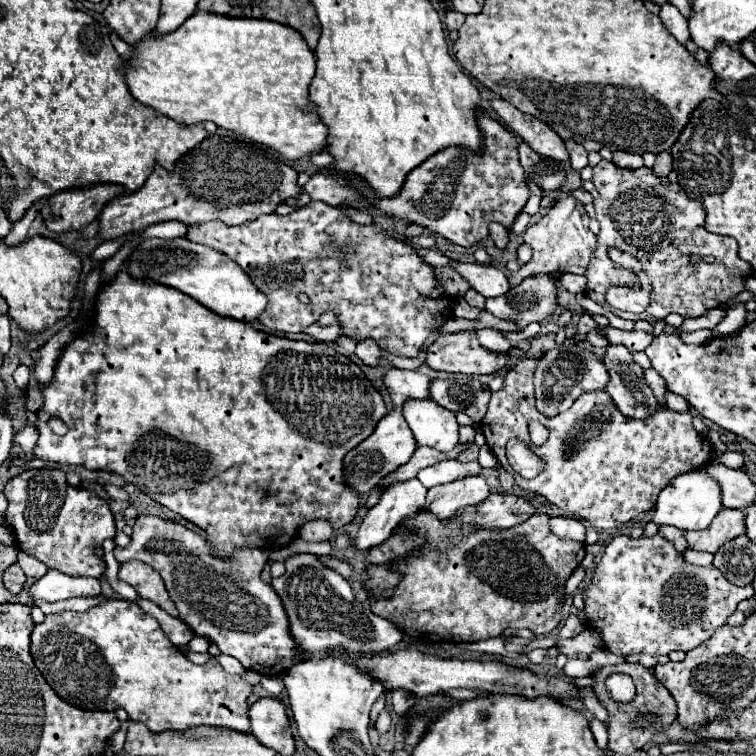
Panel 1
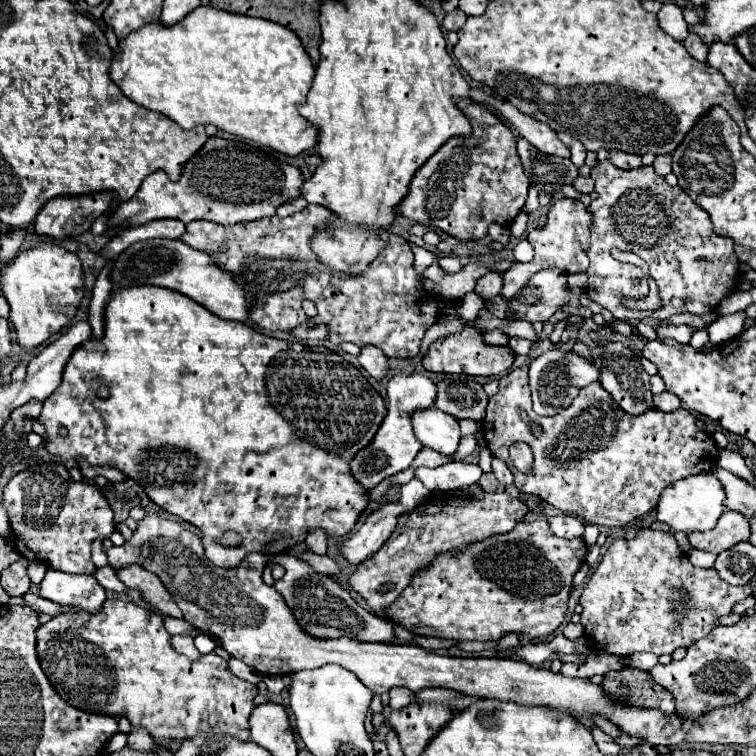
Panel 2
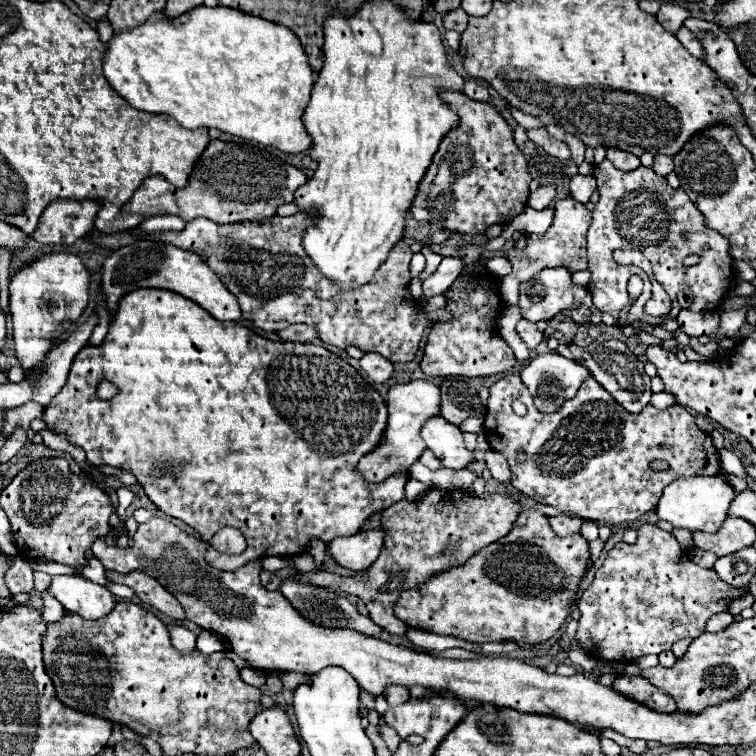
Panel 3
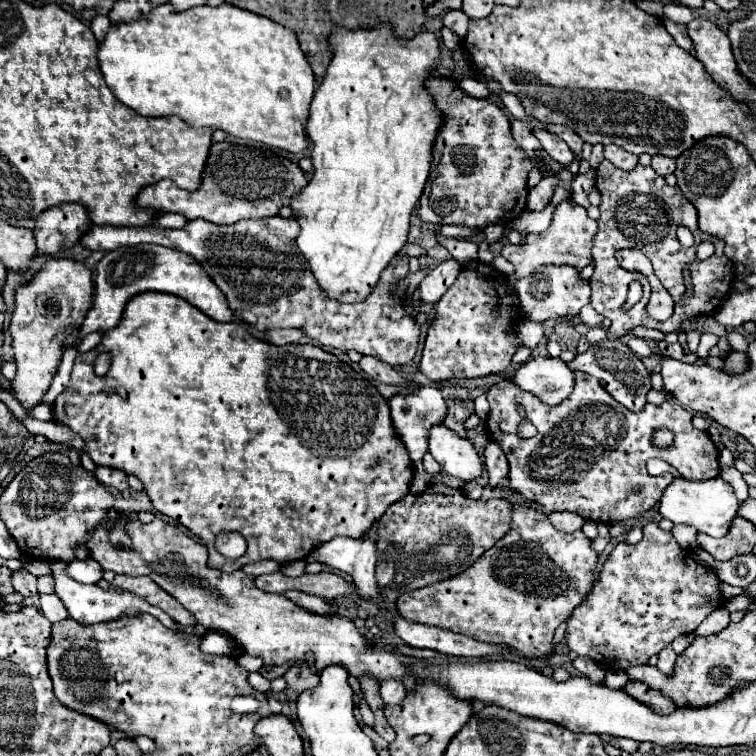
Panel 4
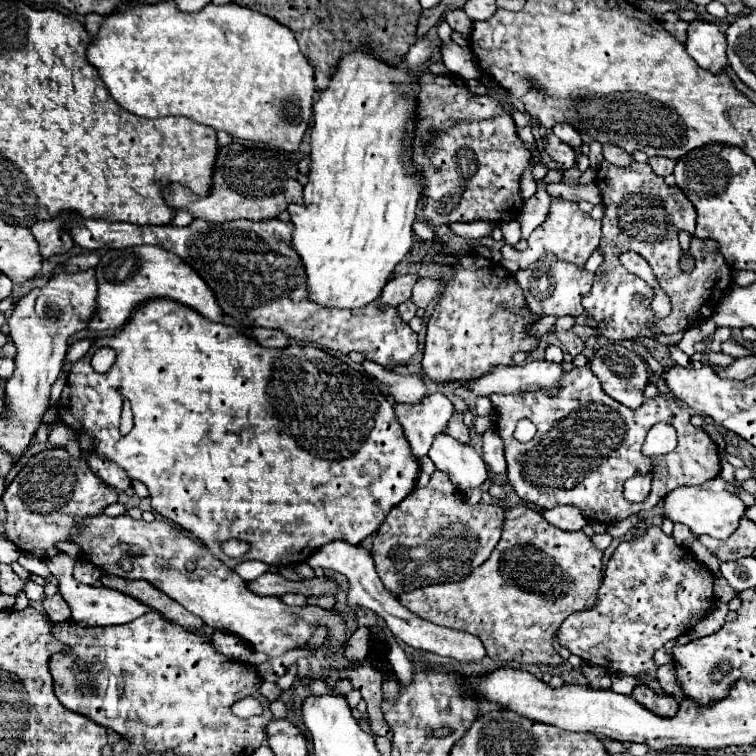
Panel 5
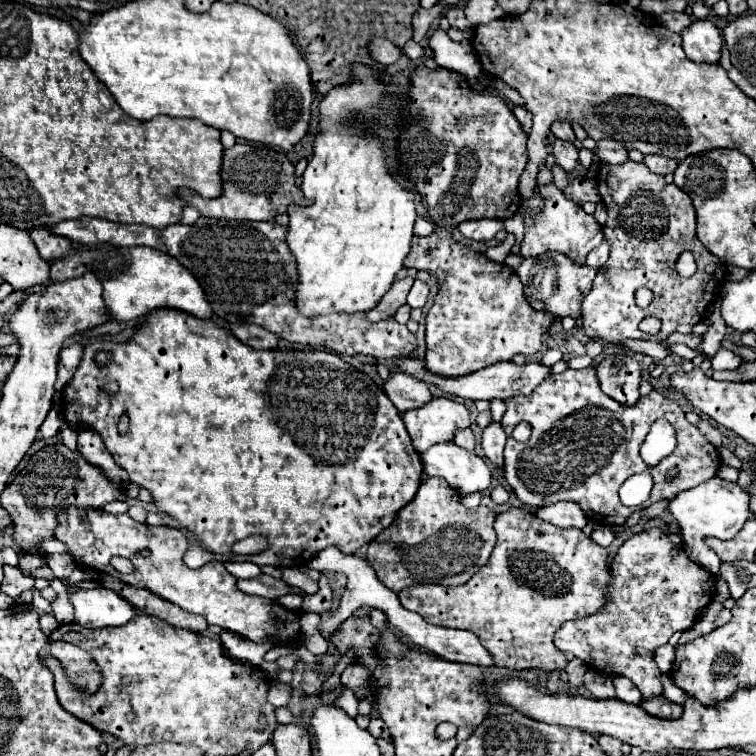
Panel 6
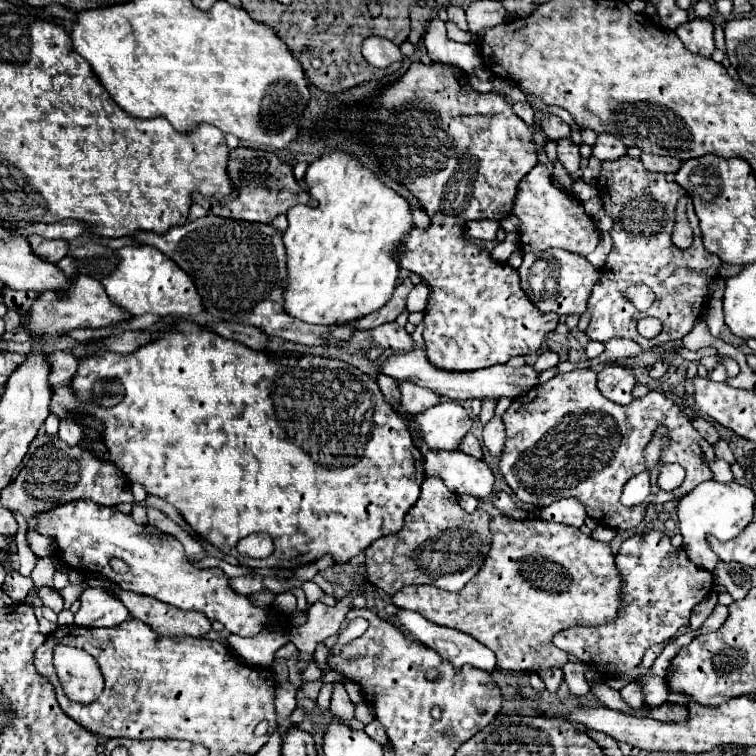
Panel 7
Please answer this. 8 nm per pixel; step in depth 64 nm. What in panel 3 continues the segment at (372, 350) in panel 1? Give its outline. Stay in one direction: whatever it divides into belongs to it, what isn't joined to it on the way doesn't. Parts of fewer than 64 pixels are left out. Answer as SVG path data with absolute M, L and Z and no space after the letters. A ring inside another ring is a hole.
M364 352L364 356L360 358L360 366L374 382L386 382L394 372L392 362L376 352Z

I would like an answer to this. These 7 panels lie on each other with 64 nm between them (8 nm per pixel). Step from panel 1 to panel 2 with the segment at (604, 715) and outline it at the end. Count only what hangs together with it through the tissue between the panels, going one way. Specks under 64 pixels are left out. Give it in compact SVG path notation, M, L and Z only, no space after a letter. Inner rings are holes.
M594 714L592 716L592 719L594 721L594 724L600 727L612 739L618 738L619 729L610 721L597 714Z

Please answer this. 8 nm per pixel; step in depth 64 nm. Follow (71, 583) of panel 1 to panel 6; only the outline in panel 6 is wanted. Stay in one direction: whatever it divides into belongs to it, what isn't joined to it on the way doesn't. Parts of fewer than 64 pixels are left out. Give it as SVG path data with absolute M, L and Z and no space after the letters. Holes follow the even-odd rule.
M50 554L46 558L46 562L48 562L48 568L57 578L70 576L77 567L72 556L68 556L68 554ZM80 588L74 590L68 598L74 606L74 620L84 628L122 626L138 614L128 600L108 588Z

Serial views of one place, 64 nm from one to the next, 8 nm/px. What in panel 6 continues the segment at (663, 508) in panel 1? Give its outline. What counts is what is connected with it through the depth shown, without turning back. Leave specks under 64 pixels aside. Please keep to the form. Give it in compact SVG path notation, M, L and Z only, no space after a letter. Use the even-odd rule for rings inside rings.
M714 476L712 480L696 486L696 488L690 488L690 490L682 490L678 492L672 500L670 500L670 506L668 506L668 512L672 514L672 518L678 522L678 526L682 528L682 534L684 534L684 550L686 554L696 562L696 564L702 564L706 566L714 576L718 576L720 572L720 558L712 552L712 549L708 548L704 544L704 538L706 536L714 536L714 538L734 538L742 524L746 520L752 518L752 512L748 508L748 492L742 490L738 484L734 482L726 482L718 476Z

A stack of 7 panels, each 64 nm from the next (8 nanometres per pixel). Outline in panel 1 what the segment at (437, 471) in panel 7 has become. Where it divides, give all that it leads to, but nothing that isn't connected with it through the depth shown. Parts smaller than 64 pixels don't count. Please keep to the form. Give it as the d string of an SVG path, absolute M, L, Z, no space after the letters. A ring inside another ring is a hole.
M408 398L402 406L402 414L418 444L440 452L450 452L458 444L458 422L454 412L446 410L432 398Z

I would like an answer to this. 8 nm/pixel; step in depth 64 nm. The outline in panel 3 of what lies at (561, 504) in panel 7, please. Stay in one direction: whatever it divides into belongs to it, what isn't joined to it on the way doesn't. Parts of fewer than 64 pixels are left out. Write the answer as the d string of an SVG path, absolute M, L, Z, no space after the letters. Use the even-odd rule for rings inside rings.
M556 514L550 518L550 526L558 536L570 536L570 534L578 534L582 520L578 516L570 516L570 514Z

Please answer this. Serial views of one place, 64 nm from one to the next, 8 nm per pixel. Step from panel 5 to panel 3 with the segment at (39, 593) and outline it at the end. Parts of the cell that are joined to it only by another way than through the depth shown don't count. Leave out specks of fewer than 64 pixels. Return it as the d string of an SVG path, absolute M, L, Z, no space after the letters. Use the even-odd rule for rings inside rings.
M16 556L14 564L6 570L6 586L12 594L20 594L20 592L32 592L34 584L32 584L32 568L30 562Z

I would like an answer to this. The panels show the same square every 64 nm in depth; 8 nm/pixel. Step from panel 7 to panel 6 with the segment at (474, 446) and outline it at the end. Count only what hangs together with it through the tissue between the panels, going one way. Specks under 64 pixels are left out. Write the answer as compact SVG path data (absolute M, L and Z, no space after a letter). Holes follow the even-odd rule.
M470 428L456 430L456 432L454 432L454 442L456 442L458 446L466 448L466 450L474 450L474 446L476 446L476 438L474 438L474 434L472 434Z

